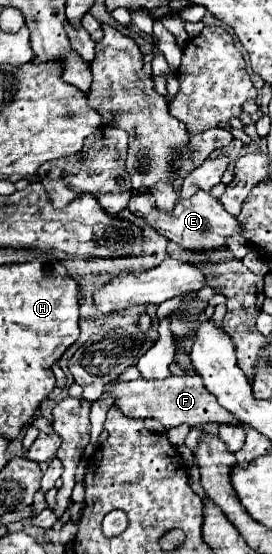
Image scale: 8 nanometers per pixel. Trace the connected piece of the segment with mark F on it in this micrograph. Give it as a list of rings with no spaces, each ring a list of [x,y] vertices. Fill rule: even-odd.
[[[180,375],[180,377],[166,377],[166,379],[136,379],[130,383],[110,383],[106,385],[108,391],[112,391],[112,395],[116,397],[116,405],[122,409],[122,413],[126,413],[126,417],[140,417],[140,419],[156,419],[160,421],[166,429],[170,427],[178,427],[182,423],[190,425],[190,427],[200,427],[206,423],[226,423],[226,425],[236,425],[238,419],[226,411],[224,407],[218,405],[216,397],[210,395],[206,391],[206,387],[202,385],[202,377],[194,375]]]

